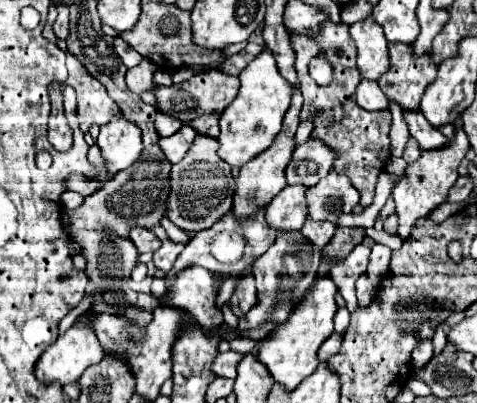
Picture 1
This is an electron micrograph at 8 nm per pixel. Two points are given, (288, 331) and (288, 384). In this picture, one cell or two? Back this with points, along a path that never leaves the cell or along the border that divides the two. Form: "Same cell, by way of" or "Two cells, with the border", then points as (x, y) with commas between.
Same cell, by way of (290, 358)

